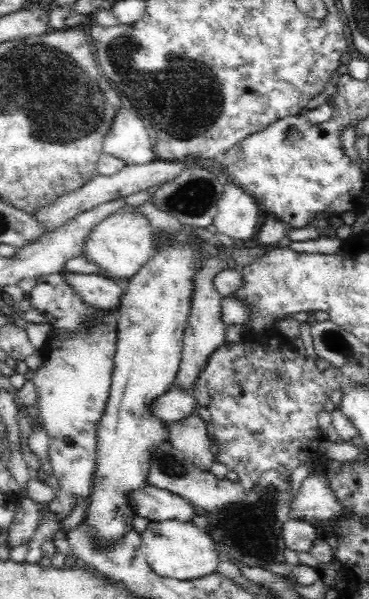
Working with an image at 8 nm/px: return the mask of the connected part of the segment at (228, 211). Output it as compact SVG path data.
M225 183L213 224L217 231L237 241L253 239L258 233L259 204L241 185Z

